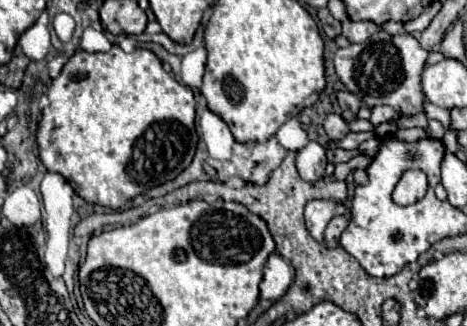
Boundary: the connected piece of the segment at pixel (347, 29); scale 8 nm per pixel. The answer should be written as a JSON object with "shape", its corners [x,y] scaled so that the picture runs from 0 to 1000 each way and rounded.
{"shape":[[[747,58],[734,71],[734,107],[752,132],[777,132],[786,113],[794,113],[799,101],[812,101],[812,95],[816,95],[816,83],[794,64],[754,64]]]}

